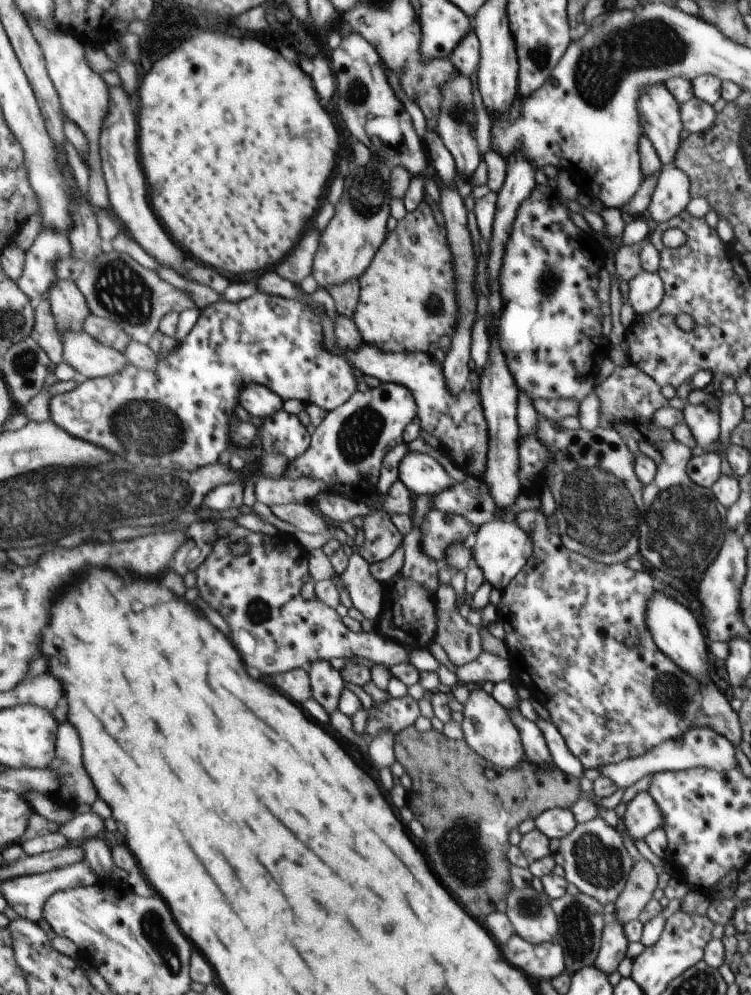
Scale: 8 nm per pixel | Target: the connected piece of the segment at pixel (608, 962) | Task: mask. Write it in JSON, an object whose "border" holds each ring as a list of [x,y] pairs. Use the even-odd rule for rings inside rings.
{"border":[[[607,917],[602,928],[600,947],[594,960],[594,966],[607,976],[615,972],[625,958],[627,943],[621,926],[613,918]]]}

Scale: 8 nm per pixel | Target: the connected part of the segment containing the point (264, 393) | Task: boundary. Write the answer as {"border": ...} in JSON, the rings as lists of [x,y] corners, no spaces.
{"border":[[[249,383],[240,390],[240,404],[261,420],[278,413],[283,408],[283,401],[270,386]]]}

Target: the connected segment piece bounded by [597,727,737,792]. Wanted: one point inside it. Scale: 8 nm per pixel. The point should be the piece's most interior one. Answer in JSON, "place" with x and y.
{"place":[700,747]}

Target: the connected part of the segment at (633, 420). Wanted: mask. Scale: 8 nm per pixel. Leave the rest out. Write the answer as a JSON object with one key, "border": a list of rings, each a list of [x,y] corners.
{"border":[[[631,364],[622,368],[615,367],[605,380],[595,386],[595,390],[599,401],[599,427],[618,431],[624,441],[631,436],[636,442],[644,440],[654,448],[662,442],[673,439],[669,429],[649,426],[649,418],[653,410],[659,406],[665,406],[668,400],[659,394],[658,383],[638,367]]]}

